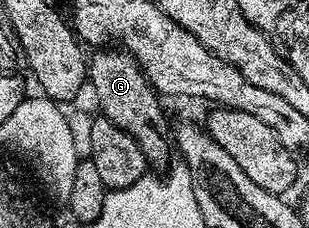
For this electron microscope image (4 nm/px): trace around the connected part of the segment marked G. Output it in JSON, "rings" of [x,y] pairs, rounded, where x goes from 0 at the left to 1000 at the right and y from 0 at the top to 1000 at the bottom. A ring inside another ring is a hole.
{"rings":[[[346,197],[320,219],[333,215],[337,224],[314,228],[307,246],[298,237],[288,259],[288,382],[307,395],[307,434],[320,447],[324,478],[333,482],[324,487],[330,518],[366,531],[366,548],[405,566],[427,592],[456,636],[456,671],[469,671],[476,711],[492,737],[528,728],[537,737],[560,697],[553,684],[553,662],[560,680],[560,557],[540,544],[540,504],[528,491],[524,461],[515,456],[518,421],[421,228],[372,197]]]}

